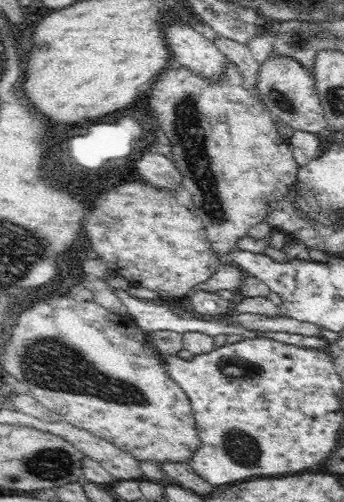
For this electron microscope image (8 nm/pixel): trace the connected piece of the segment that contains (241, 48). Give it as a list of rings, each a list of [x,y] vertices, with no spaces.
[[[218,34],[213,42],[228,57],[229,61],[240,69],[245,77],[245,89],[254,89],[254,85],[257,83],[260,63],[255,60],[249,47],[246,44],[238,43]]]

